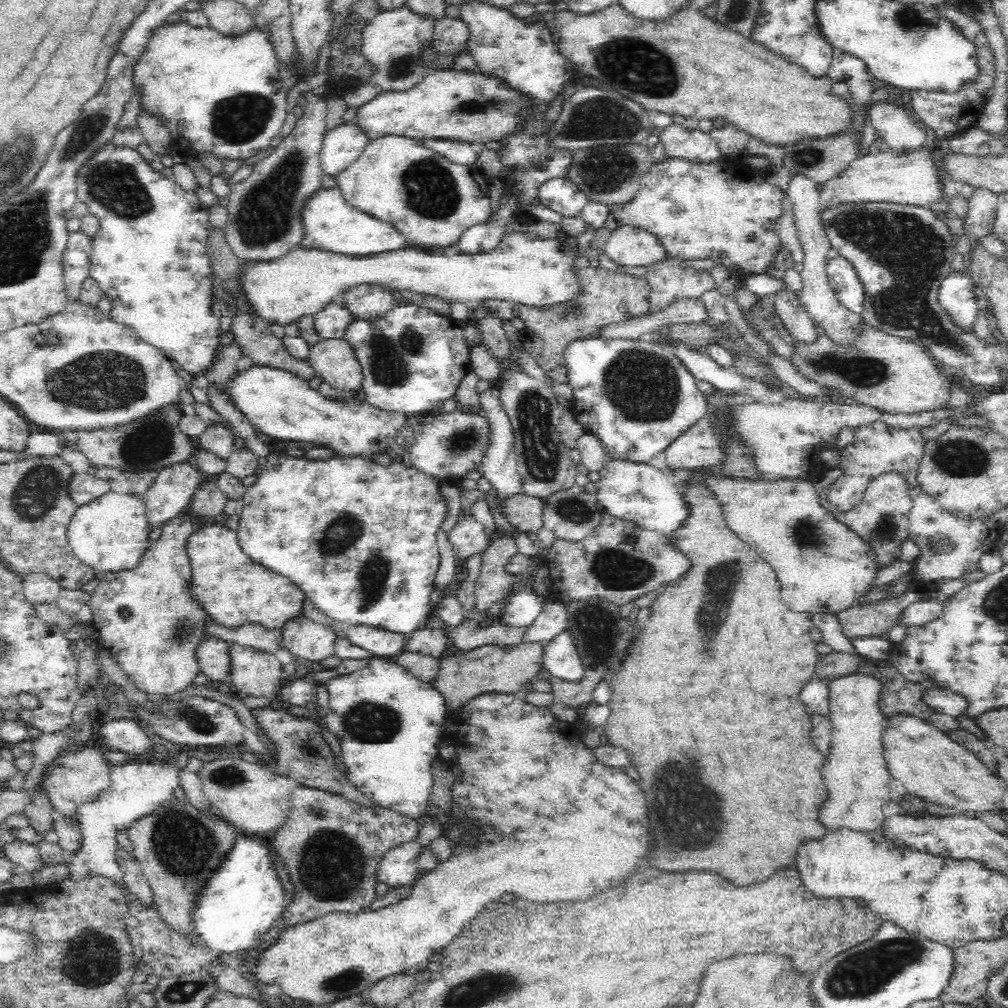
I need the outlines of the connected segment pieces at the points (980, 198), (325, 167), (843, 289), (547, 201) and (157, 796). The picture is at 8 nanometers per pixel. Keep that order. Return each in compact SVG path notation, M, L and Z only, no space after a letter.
M978 190L966 202L968 210L962 219L963 230L971 246L981 246L982 238L992 233L997 210L996 195L988 190Z
M352 121L324 132L319 152L323 174L336 177L353 163L370 141Z
M839 255L826 263L827 281L842 306L856 314L865 310L864 287L850 259Z
M568 177L553 178L540 184L538 199L542 206L561 214L562 217L578 217L589 201Z
M183 750L176 757L176 762L165 762L165 763L124 763L121 766L114 766L110 768L110 786L104 789L94 802L83 802L78 804L76 812L72 817L72 821L75 822L81 829L82 841L81 848L74 854L75 858L72 858L70 862L67 863L68 872L70 877L74 879L81 879L82 877L88 875L98 875L109 878L113 880L119 887L119 890L123 894L125 901L132 902L132 897L130 897L129 888L124 882L124 873L120 869L118 864L118 859L116 858L116 852L118 852L118 832L128 832L130 825L136 820L144 816L150 816L156 813L158 806L166 800L173 799L173 792L178 786L179 782L179 772L186 767L188 760L190 760L192 750Z

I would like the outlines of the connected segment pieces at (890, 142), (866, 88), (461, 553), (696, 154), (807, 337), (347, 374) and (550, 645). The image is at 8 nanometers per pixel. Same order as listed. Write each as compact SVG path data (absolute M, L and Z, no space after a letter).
M886 100L878 102L870 111L870 122L876 136L897 154L910 154L925 142L926 132L918 128L908 112L902 112Z
M837 52L828 70L828 76L833 83L843 82L848 85L848 101L852 104L866 104L875 86L867 72L866 65L854 56Z
M472 514L459 517L458 522L447 533L455 556L464 562L474 554L484 553L492 544L488 530L477 522Z
M673 123L659 133L659 141L669 157L682 157L698 163L723 158L716 141L700 129L688 130Z
M782 287L775 292L773 301L775 312L794 339L806 343L815 341L816 329L796 295L796 290Z
M342 338L320 339L311 345L307 363L326 382L339 391L358 390L363 380L362 365L350 341Z
M570 630L560 632L554 640L545 644L543 668L556 680L577 683L584 673L584 665L578 656Z

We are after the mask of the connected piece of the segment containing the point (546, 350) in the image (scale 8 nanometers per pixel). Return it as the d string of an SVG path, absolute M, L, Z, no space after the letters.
M574 266L571 271L576 277L578 288L573 297L559 303L549 305L527 305L524 303L514 303L513 317L520 318L524 322L524 328L519 331L523 348L538 362L545 374L556 380L558 384L568 383L568 375L564 362L564 349L572 342L584 340L588 337L599 337L601 331L614 323L621 323L634 317L650 316L652 312L652 289L646 278L624 274L617 270L605 269L604 267L578 267Z

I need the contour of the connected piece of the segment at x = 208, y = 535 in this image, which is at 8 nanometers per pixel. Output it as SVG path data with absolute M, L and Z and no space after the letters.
M204 526L190 536L187 552L191 559L193 595L212 615L212 620L237 627L245 622L258 622L274 630L282 629L302 615L306 594L286 576L264 568L251 560L237 542L237 532L228 526Z

